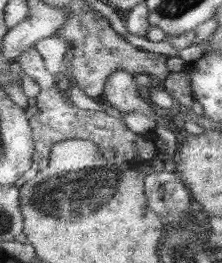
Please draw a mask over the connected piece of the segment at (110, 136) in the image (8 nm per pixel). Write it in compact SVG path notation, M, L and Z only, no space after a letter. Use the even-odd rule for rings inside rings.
M31 47L31 49L27 49L27 53L19 55L16 63L21 64L25 74L34 79L40 87L40 92L36 97L39 114L30 118L33 138L35 138L36 142L36 153L33 168L26 174L27 180L37 176L39 171L45 170L49 166L53 146L58 144L59 141L80 139L94 143L105 156L110 167L121 166L123 163L127 164L129 161L137 160L137 156L134 154L134 141L138 140L139 137L142 140L147 138L151 142L154 141L152 130L148 134L137 135L128 128L125 122L123 123L120 119L105 114L105 111L77 108L69 98L67 91L59 91L57 87L59 74L50 73L45 68L45 60L35 50L35 47Z

